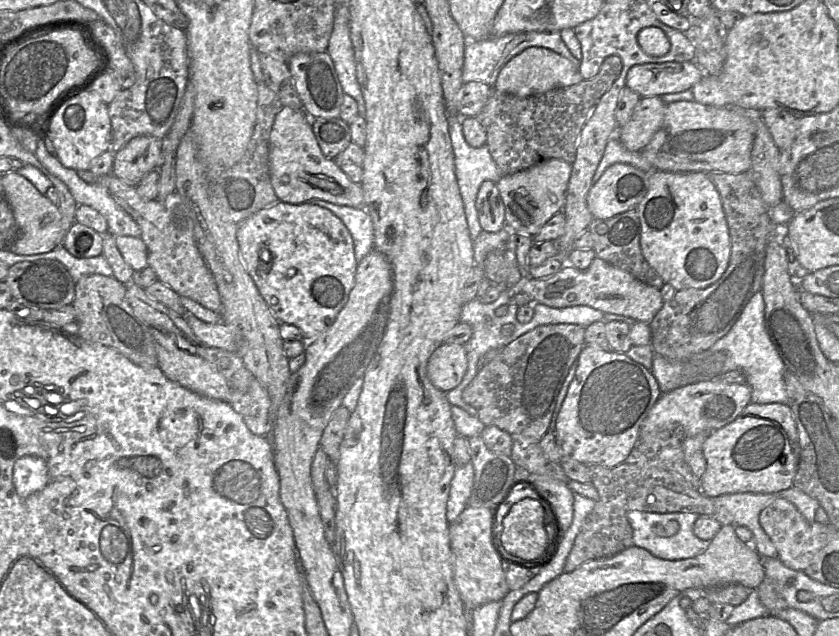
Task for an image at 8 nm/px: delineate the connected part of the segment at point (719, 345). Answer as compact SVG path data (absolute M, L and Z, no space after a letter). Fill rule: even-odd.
M760 290L749 300L729 332L718 339L709 349L694 357L706 358L718 351L725 351L727 358L723 372L731 370L741 370L744 372L746 384L751 388L751 402L758 404L787 404L788 396L783 381L786 368L766 332L764 314L765 303Z

